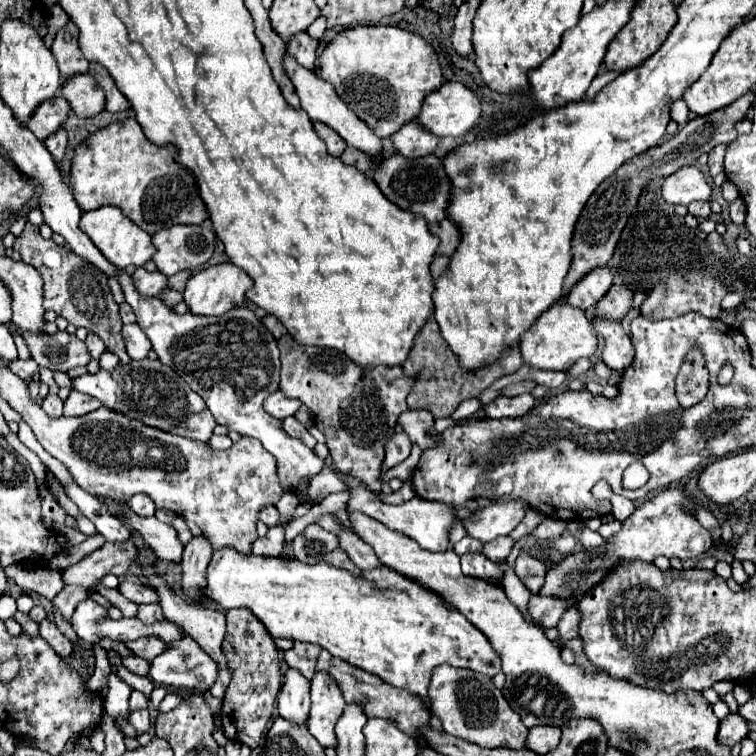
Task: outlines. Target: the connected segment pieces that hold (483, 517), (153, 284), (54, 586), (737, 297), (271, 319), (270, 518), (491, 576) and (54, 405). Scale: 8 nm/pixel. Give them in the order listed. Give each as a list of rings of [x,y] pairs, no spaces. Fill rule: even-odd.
[[[521,498],[511,500],[495,500],[487,508],[477,510],[473,516],[469,516],[463,526],[469,536],[491,542],[497,536],[507,536],[527,514],[529,506],[521,502]]]
[[[137,268],[133,274],[133,284],[143,296],[159,296],[167,288],[167,276],[161,272],[147,272],[145,268]]]
[[[11,566],[5,570],[15,584],[19,584],[23,590],[37,592],[39,596],[51,600],[57,592],[61,592],[63,582],[61,582],[61,572],[51,570],[51,568],[25,568],[25,566]]]
[[[734,292],[725,296],[721,302],[721,308],[724,310],[734,310],[739,304],[744,301],[744,293]]]
[[[267,314],[261,322],[265,324],[265,328],[267,328],[275,338],[281,338],[281,336],[287,332],[287,330],[285,330],[285,326],[283,326],[275,316],[269,316],[269,314]]]
[[[265,506],[261,512],[259,512],[259,520],[265,522],[269,528],[271,526],[277,526],[279,524],[279,512],[275,506]]]
[[[463,554],[461,566],[463,566],[465,574],[475,576],[475,578],[483,578],[489,582],[499,582],[503,576],[501,568],[495,566],[495,562],[491,562],[485,554]]]
[[[47,394],[47,398],[41,402],[41,408],[43,408],[49,416],[53,416],[53,418],[63,416],[63,402],[59,400],[59,396]]]

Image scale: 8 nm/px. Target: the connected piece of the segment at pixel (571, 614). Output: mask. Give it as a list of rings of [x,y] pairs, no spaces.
[[[569,606],[561,618],[561,622],[557,624],[557,630],[559,630],[559,644],[563,646],[565,640],[571,640],[577,636],[577,626],[581,622],[581,614],[579,614],[579,608],[577,606]]]

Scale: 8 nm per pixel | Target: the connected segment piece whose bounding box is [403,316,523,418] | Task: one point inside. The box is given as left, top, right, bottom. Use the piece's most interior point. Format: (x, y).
(441, 384)

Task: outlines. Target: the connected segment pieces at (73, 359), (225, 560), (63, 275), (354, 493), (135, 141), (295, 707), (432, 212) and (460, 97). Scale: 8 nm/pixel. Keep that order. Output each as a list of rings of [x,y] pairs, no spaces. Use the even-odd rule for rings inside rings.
[[[19,330],[31,350],[33,360],[39,366],[67,372],[77,366],[87,366],[91,362],[91,354],[75,334],[57,332],[57,334],[31,334]]]
[[[221,548],[213,552],[205,578],[207,586],[203,596],[207,602],[223,610],[247,608],[257,616],[259,622],[263,622],[273,638],[319,644],[333,656],[379,676],[387,684],[423,696],[425,704],[429,704],[427,686],[429,674],[435,666],[449,664],[457,668],[469,668],[489,678],[501,672],[499,654],[493,650],[491,642],[479,628],[463,618],[463,614],[455,606],[449,606],[449,602],[445,602],[439,594],[433,594],[433,590],[397,574],[395,570],[389,570],[389,566],[377,566],[373,570],[363,570],[361,576],[353,576],[349,570],[329,566],[327,562],[303,564],[297,562],[297,558],[265,558]]]
[[[29,224],[25,226],[23,234],[15,240],[13,248],[21,254],[21,260],[29,266],[33,266],[41,278],[43,278],[43,306],[45,310],[53,310],[57,316],[65,316],[65,320],[73,326],[83,326],[89,332],[97,334],[109,352],[113,352],[121,364],[131,362],[129,354],[125,352],[125,344],[121,338],[121,318],[119,318],[119,306],[111,296],[111,290],[107,286],[107,276],[91,266],[89,262],[81,260],[73,252],[67,252],[63,246],[57,246],[53,240],[43,240],[39,234],[39,228]]]
[[[363,486],[351,488],[351,500],[347,502],[347,506],[349,506],[349,510],[361,510],[363,514],[369,514],[371,518],[383,522],[387,528],[391,528],[395,532],[407,534],[421,548],[425,548],[429,552],[443,552],[443,550],[449,548],[449,530],[457,522],[457,516],[455,516],[455,512],[453,512],[453,508],[449,504],[443,504],[443,502],[427,502],[425,498],[415,496],[409,502],[405,502],[405,504],[389,506],[389,504],[383,504],[375,496],[375,492],[371,492],[371,490],[363,488]]]
[[[135,118],[109,124],[91,134],[71,162],[73,196],[81,210],[95,210],[105,204],[119,206],[147,234],[175,224],[203,224],[209,218],[205,202],[195,190],[195,180],[177,160],[173,144],[155,146]]]
[[[287,668],[283,676],[283,688],[277,700],[279,716],[303,724],[309,716],[309,690],[311,682],[299,670]]]
[[[393,154],[371,172],[371,178],[393,204],[403,210],[423,214],[429,224],[447,218],[447,202],[451,198],[453,184],[449,174],[445,172],[441,158],[437,158],[435,154],[421,158],[405,158],[403,154]]]
[[[445,82],[423,102],[417,120],[441,138],[461,138],[481,118],[479,98],[461,82]]]

